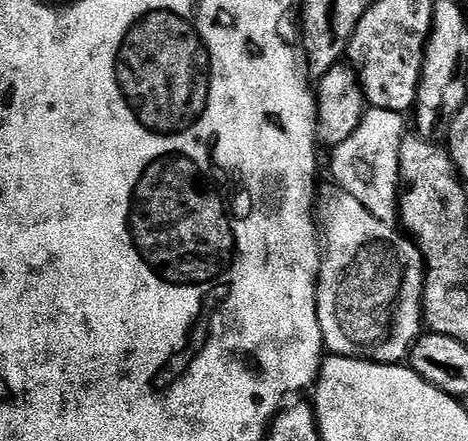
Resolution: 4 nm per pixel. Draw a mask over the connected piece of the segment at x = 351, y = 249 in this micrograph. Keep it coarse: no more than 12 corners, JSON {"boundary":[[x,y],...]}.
{"boundary":[[337,185],[317,192],[325,350],[401,364],[426,262]]}

